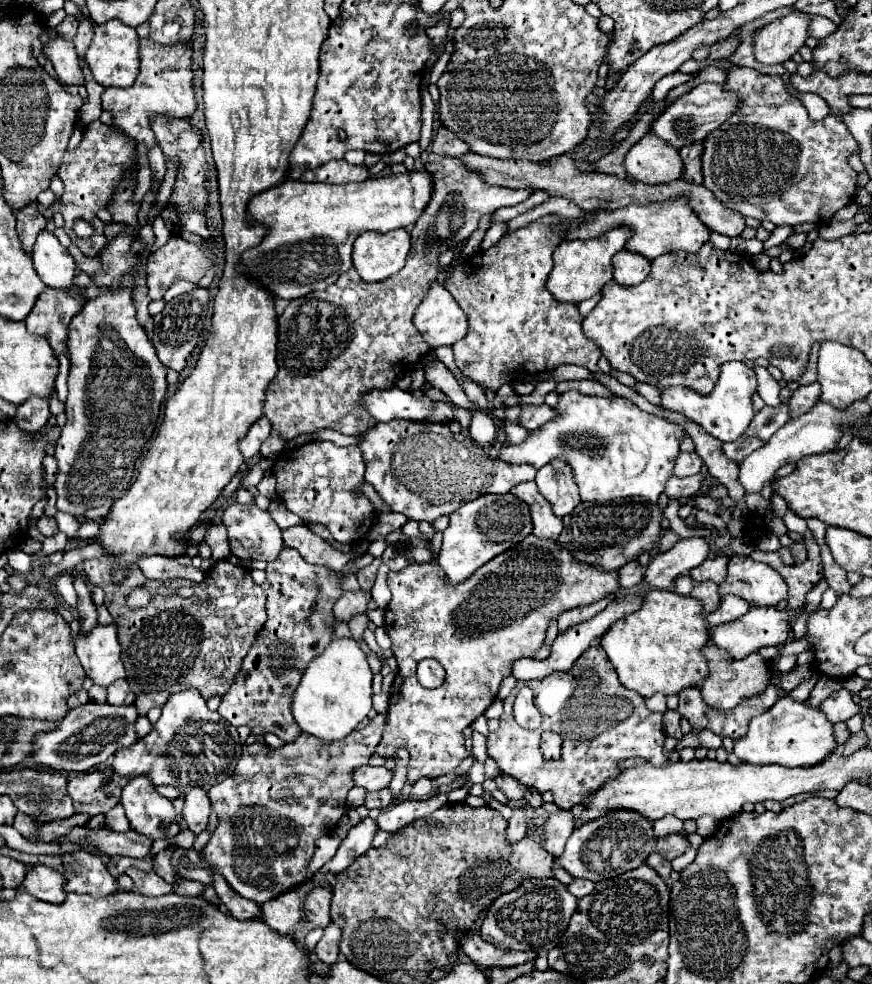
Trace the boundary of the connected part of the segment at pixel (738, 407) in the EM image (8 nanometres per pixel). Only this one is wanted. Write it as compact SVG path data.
M730 362L722 366L720 378L710 394L698 394L692 388L684 388L684 386L670 386L660 390L660 396L662 396L660 406L664 410L678 412L684 418L696 422L706 434L714 436L720 442L734 442L746 432L748 424L754 418L754 408L752 408L754 392L756 392L754 370L742 362Z

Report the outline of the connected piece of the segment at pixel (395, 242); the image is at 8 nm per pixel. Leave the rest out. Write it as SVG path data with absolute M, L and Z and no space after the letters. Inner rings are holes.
M404 228L386 234L364 232L354 242L354 268L364 282L380 282L404 268L408 250L410 234Z

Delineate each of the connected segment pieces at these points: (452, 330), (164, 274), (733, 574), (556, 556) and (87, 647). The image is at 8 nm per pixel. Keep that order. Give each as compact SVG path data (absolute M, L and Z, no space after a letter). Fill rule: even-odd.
M440 282L430 286L430 292L424 296L412 320L432 348L452 346L468 332L466 314Z
M170 236L168 244L162 246L160 250L156 250L154 254L148 256L148 290L150 290L150 298L152 300L160 300L166 290L176 282L176 280L186 280L192 284L198 284L206 272L208 266L214 266L214 254L210 250L212 246L208 246L208 250L190 244L182 238Z
M732 556L728 562L728 578L720 584L722 596L736 594L752 606L776 606L788 598L788 586L778 570L756 562L750 556Z
M534 534L526 536L522 544L510 548L510 552L502 552L502 556L486 562L462 584L450 584L444 570L432 562L410 564L400 572L390 572L388 588L392 590L392 600L384 610L384 628L392 640L398 674L390 690L390 708L386 714L388 722L376 752L392 758L398 748L406 748L410 752L408 782L416 782L424 776L444 776L468 756L462 730L482 716L494 702L500 682L512 674L512 662L518 658L532 658L536 654L536 650L544 644L546 628L552 618L564 610L588 606L606 594L620 592L618 572L598 572L598 568L586 568L586 564L578 564L566 548L560 548L558 542L538 540ZM424 658L436 658L446 670L446 680L436 690L422 688L416 680L416 666Z
M114 624L94 626L90 636L78 634L76 656L86 676L98 686L110 686L112 682L126 678Z

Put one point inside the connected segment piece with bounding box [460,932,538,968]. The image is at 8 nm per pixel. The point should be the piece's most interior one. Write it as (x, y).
(480, 953)

